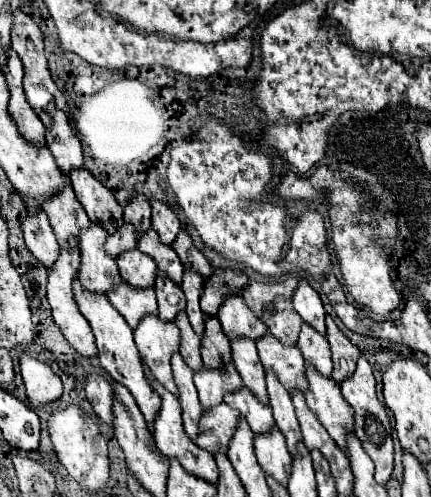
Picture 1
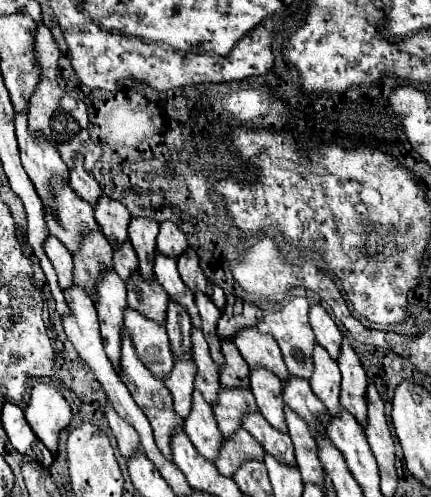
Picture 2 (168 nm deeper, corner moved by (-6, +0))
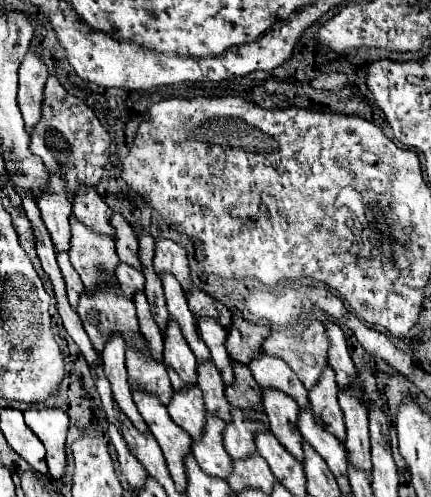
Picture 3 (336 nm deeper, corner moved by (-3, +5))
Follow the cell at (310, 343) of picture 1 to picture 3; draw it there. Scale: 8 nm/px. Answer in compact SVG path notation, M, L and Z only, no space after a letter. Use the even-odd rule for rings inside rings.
M327 366L317 386L309 392L309 400L313 406L313 414L317 414L317 422L321 422L325 430L331 430L331 434L339 442L345 442L345 422L337 404L337 392L339 388L335 382L335 372L331 366Z

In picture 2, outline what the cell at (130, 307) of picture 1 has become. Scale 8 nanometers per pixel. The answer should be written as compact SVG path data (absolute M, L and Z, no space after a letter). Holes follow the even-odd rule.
M126 307L124 311L124 327L132 337L140 361L158 379L164 379L172 369L172 351L168 347L166 327L140 315L138 311L132 311L132 307Z

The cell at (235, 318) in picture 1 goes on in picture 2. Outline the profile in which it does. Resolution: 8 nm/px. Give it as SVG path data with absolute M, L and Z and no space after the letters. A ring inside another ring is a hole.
M244 327L232 337L232 341L236 343L236 347L240 349L242 357L250 367L262 365L272 373L276 373L282 381L288 379L288 369L282 361L280 347L272 339L272 335L262 335L258 333L256 327Z

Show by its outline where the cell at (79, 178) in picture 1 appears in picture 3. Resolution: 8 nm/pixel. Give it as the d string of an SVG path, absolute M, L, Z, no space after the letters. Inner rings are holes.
M113 214L111 224L115 228L115 244L117 244L117 254L121 258L121 262L141 270L141 262L139 262L139 238L133 232L133 228L127 224L127 220L121 214Z

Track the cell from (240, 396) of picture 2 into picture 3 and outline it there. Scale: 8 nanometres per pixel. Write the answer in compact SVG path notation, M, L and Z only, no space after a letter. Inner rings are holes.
M233 408L231 416L233 416L233 420L227 424L225 436L223 436L227 454L233 460L241 460L241 458L249 458L249 454L257 454L253 438L261 430L269 428L267 414Z

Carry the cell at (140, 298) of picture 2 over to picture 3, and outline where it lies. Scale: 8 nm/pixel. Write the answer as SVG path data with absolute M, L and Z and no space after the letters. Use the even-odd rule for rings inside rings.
M137 292L137 294L135 294L135 306L137 306L139 328L141 328L141 334L143 334L145 342L147 342L149 348L153 350L153 356L155 356L157 360L163 360L163 336L161 336L161 330L157 328L153 316L151 316L149 302L147 302L147 298L145 298L143 292Z

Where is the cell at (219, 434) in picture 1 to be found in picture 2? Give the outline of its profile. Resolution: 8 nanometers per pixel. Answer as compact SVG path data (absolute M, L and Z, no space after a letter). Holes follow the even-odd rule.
M240 427L234 435L224 439L216 467L222 475L232 477L246 459L264 459L264 449L252 439L252 435L248 435L248 431L244 431L244 427Z

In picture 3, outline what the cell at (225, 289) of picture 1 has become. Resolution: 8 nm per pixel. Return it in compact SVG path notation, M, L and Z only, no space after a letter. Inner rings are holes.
M233 314L233 326L229 328L229 334L227 334L229 356L239 364L249 366L249 358L253 358L257 350L261 350L263 340L269 334L271 334L269 326L247 324L247 320Z

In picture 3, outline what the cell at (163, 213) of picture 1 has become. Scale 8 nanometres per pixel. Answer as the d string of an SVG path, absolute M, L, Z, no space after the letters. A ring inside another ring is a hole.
M159 240L155 248L155 258L153 258L155 272L159 276L171 274L179 280L183 292L191 290L191 278L189 278L189 264L187 264L187 252L171 242L171 240Z

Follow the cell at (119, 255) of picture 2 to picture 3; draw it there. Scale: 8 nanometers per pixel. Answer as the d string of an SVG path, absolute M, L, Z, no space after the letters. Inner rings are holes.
M121 262L115 272L117 272L117 280L121 282L121 290L125 290L125 294L129 294L129 298L133 298L133 294L137 294L137 290L143 292L145 278L139 270Z

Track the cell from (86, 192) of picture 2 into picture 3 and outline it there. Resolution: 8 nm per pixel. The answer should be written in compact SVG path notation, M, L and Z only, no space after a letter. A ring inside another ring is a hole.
M81 188L75 194L75 202L73 202L73 216L89 226L91 230L97 230L97 234L105 234L115 238L113 234L113 226L109 224L109 216L111 216L111 208L101 200L101 196L95 192L95 188Z

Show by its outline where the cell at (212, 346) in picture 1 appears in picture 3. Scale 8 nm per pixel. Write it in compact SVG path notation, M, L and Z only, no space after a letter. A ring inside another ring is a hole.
M233 364L235 370L235 382L233 386L225 388L227 400L233 408L243 408L243 410L261 410L261 386L257 386L253 374L249 374L247 366Z

